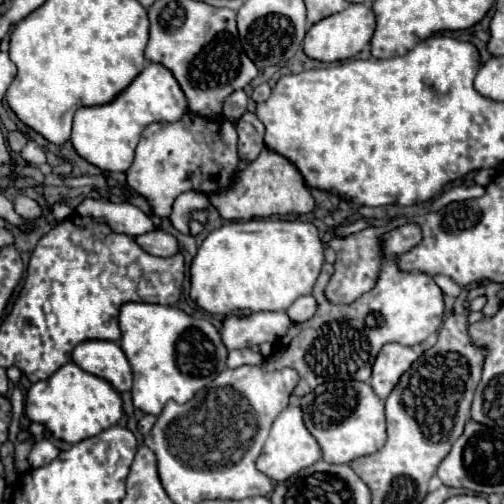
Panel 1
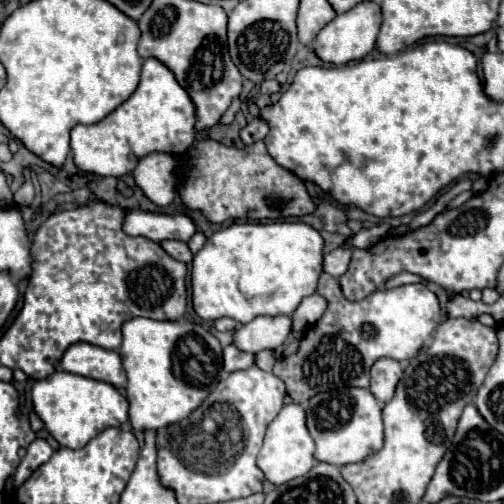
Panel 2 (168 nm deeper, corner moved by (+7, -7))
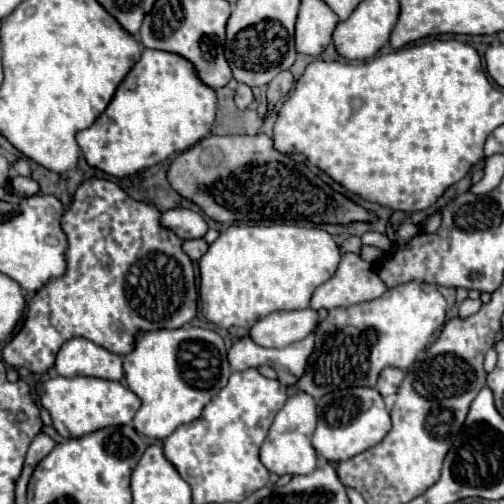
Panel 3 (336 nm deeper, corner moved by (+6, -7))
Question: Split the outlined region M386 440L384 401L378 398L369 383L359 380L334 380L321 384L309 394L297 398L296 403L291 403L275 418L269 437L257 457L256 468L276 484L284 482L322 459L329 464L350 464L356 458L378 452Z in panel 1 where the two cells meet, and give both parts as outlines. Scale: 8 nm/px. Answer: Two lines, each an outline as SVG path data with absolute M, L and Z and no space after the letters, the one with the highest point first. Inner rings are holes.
M334 380L297 398L303 422L311 436L319 443L322 459L329 464L350 464L356 458L374 454L386 440L384 401L379 399L368 382Z
M291 403L275 418L269 437L263 445L262 452L257 457L256 468L276 484L302 472L304 468L309 468L319 460L322 460L319 443L308 432L303 422L303 413L300 407L296 403Z

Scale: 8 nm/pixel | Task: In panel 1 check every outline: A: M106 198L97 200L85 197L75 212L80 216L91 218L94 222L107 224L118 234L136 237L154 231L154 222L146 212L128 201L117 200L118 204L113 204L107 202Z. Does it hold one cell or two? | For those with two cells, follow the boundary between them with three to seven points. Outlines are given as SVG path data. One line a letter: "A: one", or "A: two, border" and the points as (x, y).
A: one

